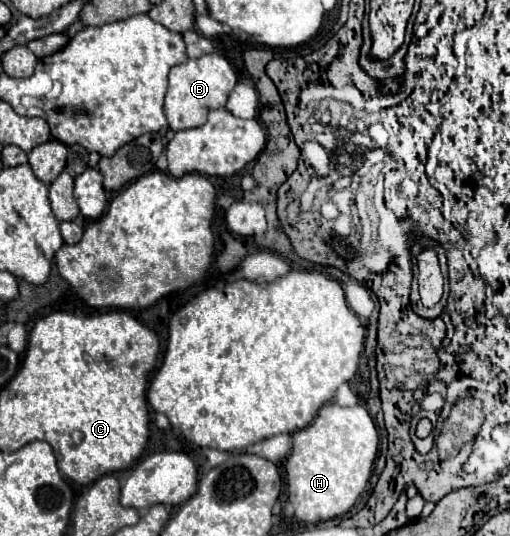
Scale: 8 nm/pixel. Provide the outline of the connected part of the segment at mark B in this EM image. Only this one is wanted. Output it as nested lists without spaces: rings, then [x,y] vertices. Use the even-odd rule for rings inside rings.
[[[214,50],[199,59],[175,65],[169,73],[169,89],[165,95],[165,117],[172,131],[193,129],[203,125],[207,113],[225,107],[225,101],[238,82],[238,74],[229,60]]]

